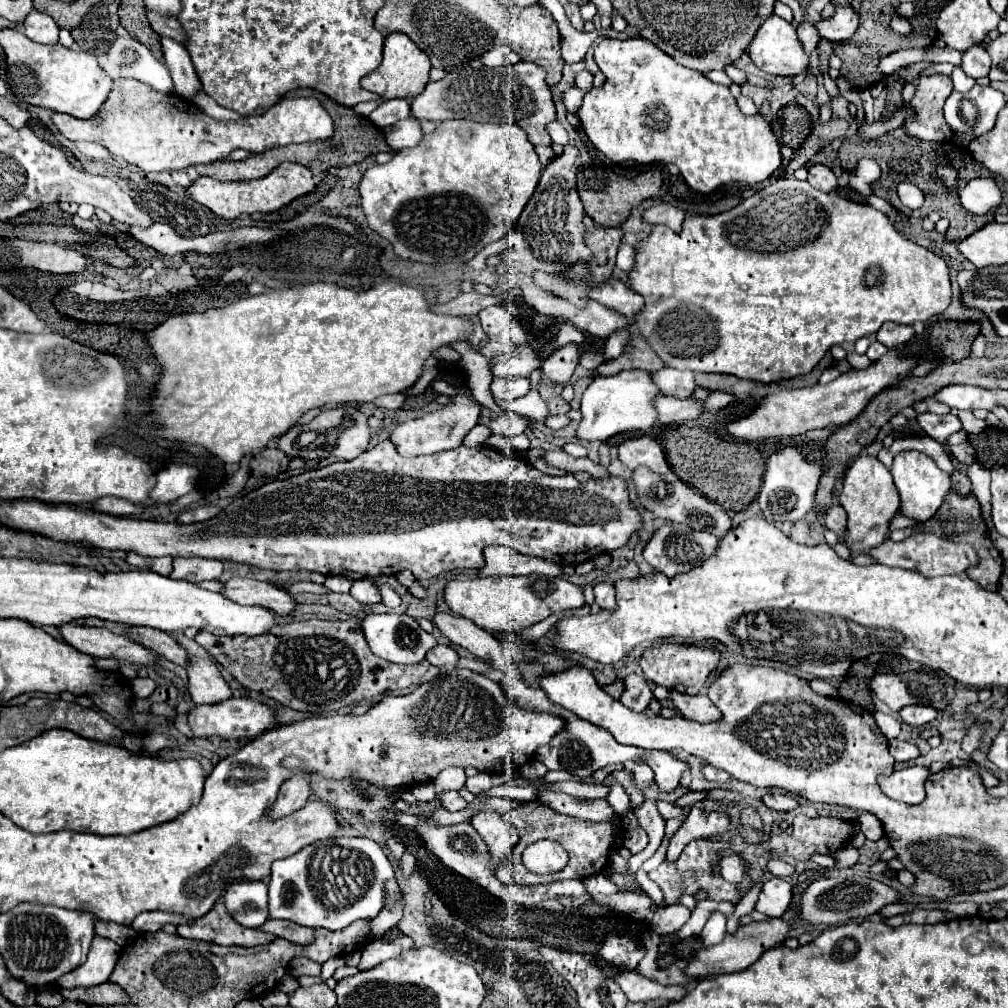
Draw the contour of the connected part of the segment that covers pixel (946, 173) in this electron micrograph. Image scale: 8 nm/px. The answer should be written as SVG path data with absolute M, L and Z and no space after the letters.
M942 166L942 168L938 168L938 178L940 178L940 182L942 182L944 186L954 188L958 174L956 174L956 170L952 170L950 166Z

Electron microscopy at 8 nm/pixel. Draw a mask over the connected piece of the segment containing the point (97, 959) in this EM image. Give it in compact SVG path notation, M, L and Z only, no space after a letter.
M96 936L90 944L90 952L84 964L66 972L56 980L58 988L90 988L106 982L118 962L120 948L108 938Z

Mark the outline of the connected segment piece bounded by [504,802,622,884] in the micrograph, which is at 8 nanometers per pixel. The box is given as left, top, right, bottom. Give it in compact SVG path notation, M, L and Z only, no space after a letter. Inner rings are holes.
M528 802L520 808L514 808L510 812L504 814L504 818L518 830L520 834L520 842L514 846L514 852L512 852L512 858L508 860L508 868L510 868L510 874L514 878L516 884L550 884L554 880L564 880L564 878L588 878L592 876L594 872L602 872L608 864L608 856L610 852L614 850L614 844L616 840L620 838L618 836L618 828L622 832L622 826L620 826L620 818L614 816L610 820L604 820L604 822L586 822L586 820L580 820L580 818L572 818L572 816L566 816L566 814L560 814L560 812L554 812L548 804L542 804L542 802ZM538 840L554 840L558 842L570 856L570 862L568 866L558 872L558 874L552 874L552 876L536 876L536 874L530 874L520 856L522 856L522 850L532 844L532 842L538 842Z

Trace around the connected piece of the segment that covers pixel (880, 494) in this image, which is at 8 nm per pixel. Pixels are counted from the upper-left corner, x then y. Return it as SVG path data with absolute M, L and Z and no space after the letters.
M858 456L850 464L850 468L846 470L844 480L842 480L842 490L838 494L838 500L848 514L846 534L840 538L840 542L844 546L848 546L852 556L864 554L864 552L880 546L888 538L890 522L898 514L900 500L898 500L898 490L894 488L890 470L882 468L878 458Z

